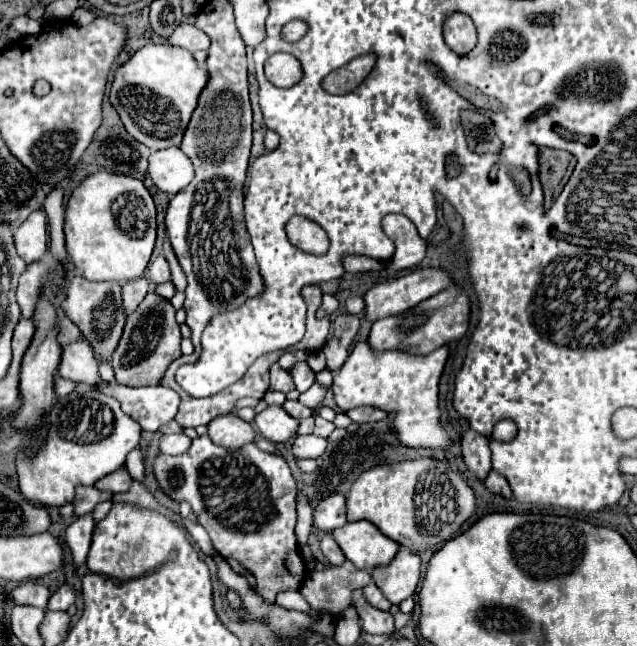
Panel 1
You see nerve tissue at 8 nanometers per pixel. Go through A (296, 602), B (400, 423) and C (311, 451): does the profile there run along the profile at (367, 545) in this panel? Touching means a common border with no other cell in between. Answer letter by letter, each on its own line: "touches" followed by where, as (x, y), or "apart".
A: apart
B: apart
C: apart

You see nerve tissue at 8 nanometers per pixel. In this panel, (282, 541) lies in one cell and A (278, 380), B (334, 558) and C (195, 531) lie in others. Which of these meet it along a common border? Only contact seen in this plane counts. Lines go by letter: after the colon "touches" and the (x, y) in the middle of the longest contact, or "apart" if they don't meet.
A: apart
B: apart
C: touches (208, 535)

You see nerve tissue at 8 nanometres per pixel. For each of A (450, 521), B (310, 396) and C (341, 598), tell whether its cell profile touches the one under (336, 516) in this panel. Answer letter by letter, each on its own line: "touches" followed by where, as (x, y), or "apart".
A: touches (345, 508)
B: apart
C: apart

